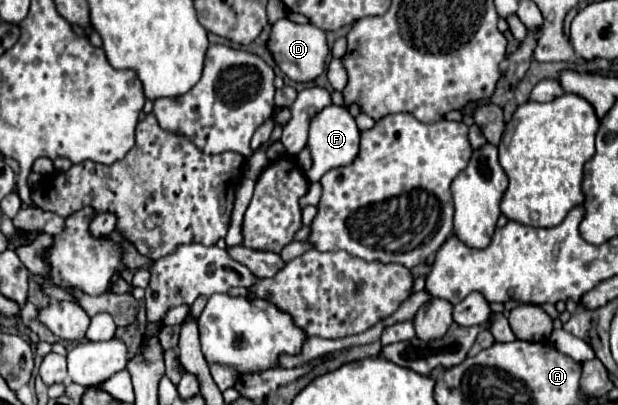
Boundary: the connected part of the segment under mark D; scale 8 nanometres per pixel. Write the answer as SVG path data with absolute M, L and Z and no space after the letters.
M280 19L272 25L272 33L270 33L270 41L268 41L268 51L272 53L276 65L280 67L280 71L290 77L296 83L310 83L314 81L318 75L322 75L324 67L326 67L326 57L330 53L328 41L326 41L326 33L310 23L306 25L298 25L292 23L290 19Z

